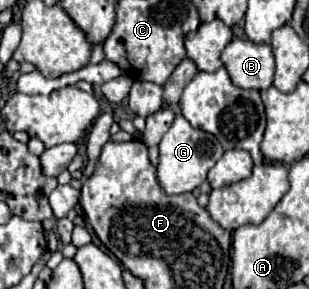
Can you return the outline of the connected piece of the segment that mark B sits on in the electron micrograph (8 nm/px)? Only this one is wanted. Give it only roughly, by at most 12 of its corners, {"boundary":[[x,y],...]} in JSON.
{"boundary":[[234,37],[222,51],[232,83],[264,91],[272,85],[268,43]]}

